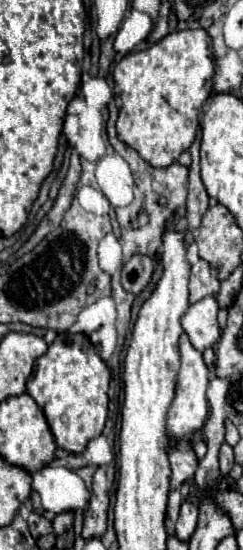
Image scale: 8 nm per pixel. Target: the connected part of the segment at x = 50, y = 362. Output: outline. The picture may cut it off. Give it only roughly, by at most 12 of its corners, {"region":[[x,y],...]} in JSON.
{"region":[[58,333],[26,383],[58,447],[82,453],[108,417],[110,371]]}

